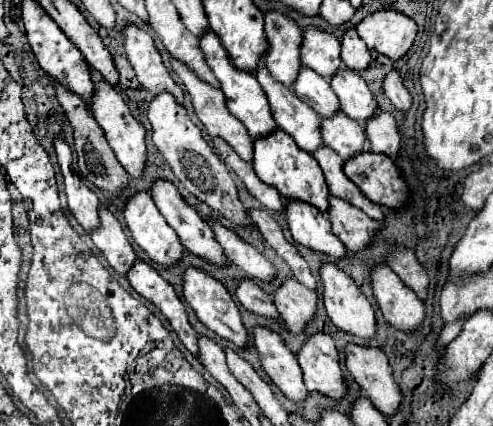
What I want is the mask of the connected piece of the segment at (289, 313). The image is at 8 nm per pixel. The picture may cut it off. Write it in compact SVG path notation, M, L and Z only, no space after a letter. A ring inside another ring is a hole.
M286 278L284 284L274 294L274 304L282 314L286 328L292 334L302 334L308 322L316 316L318 296L312 290L306 290L296 278Z

